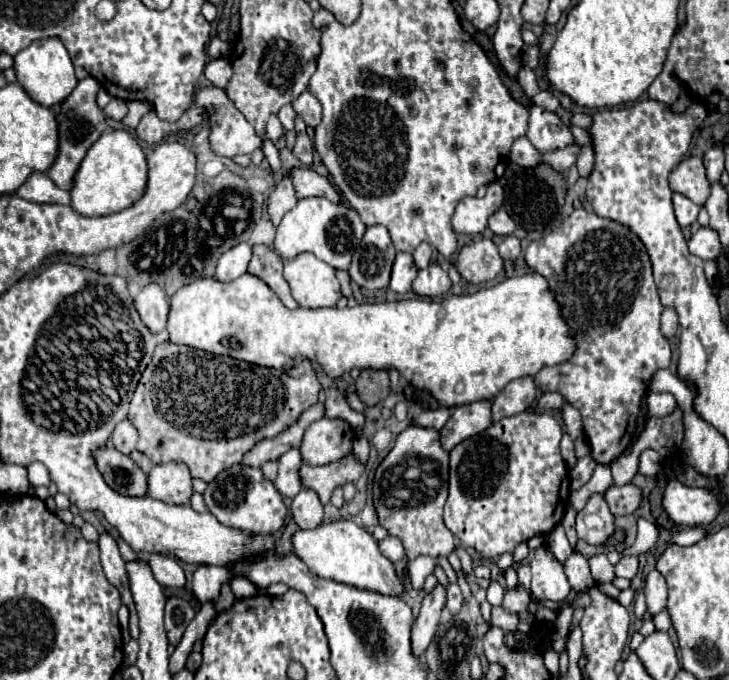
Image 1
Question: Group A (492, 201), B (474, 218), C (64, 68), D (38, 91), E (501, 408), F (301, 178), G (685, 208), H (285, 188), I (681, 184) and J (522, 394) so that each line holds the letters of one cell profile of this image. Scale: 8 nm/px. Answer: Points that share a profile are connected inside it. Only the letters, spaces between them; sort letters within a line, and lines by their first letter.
A B
C D
E J
F
G
H
I

